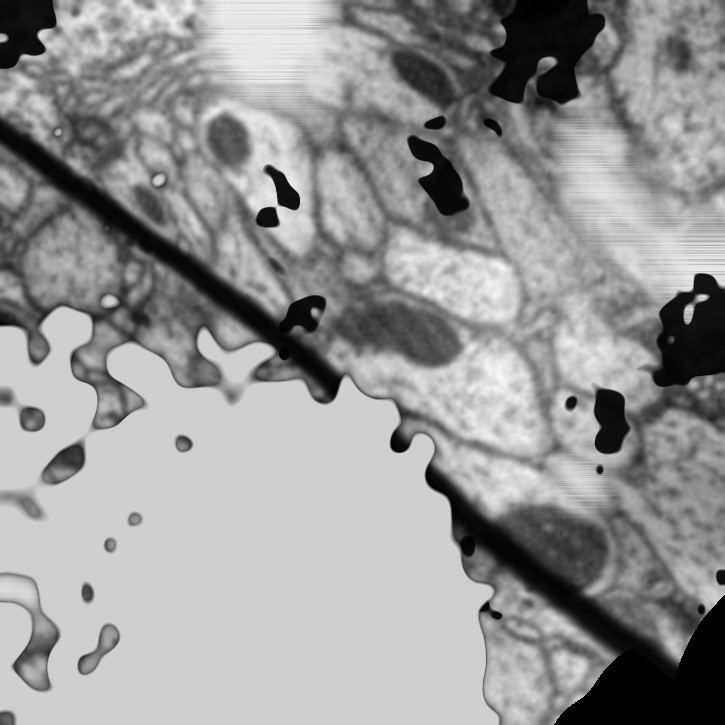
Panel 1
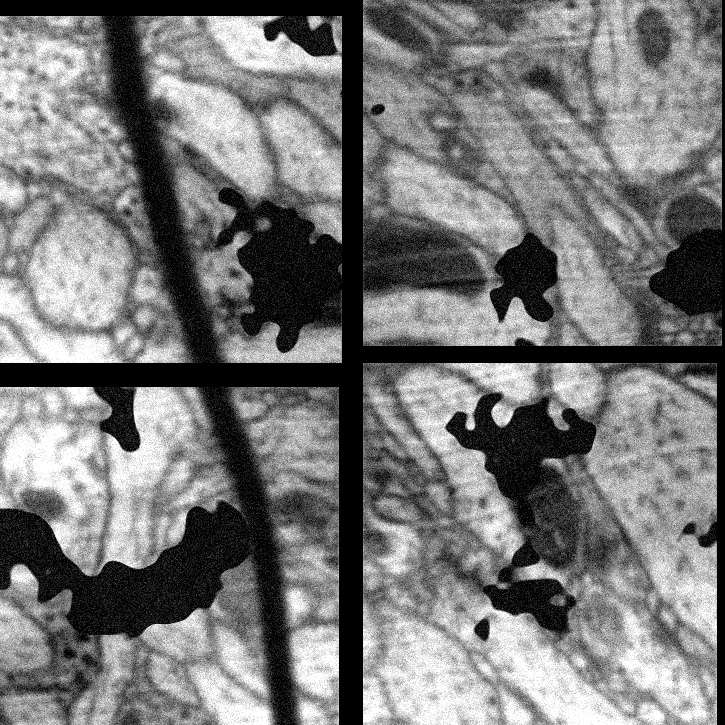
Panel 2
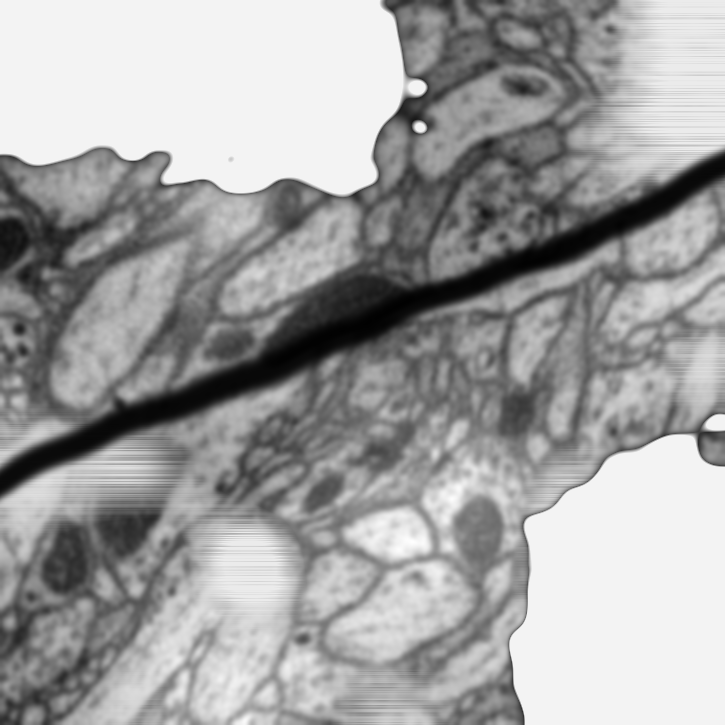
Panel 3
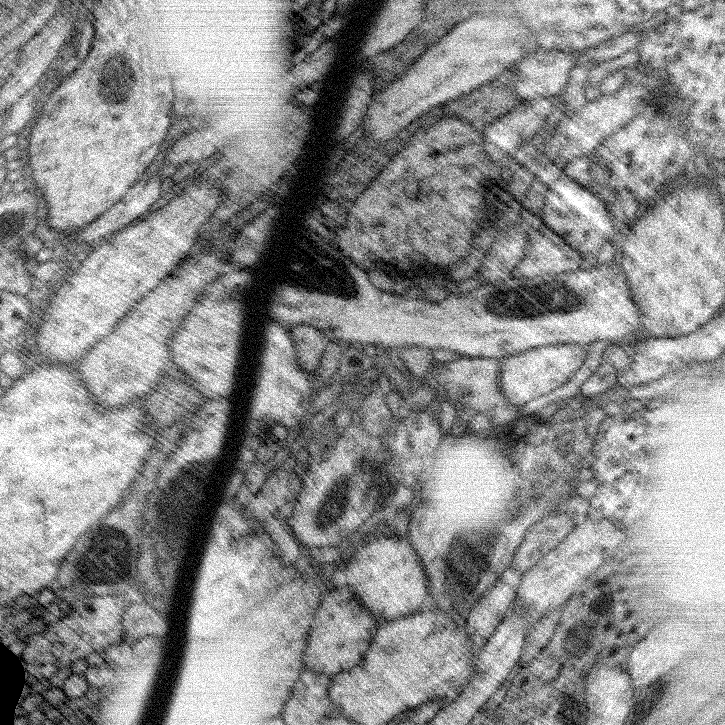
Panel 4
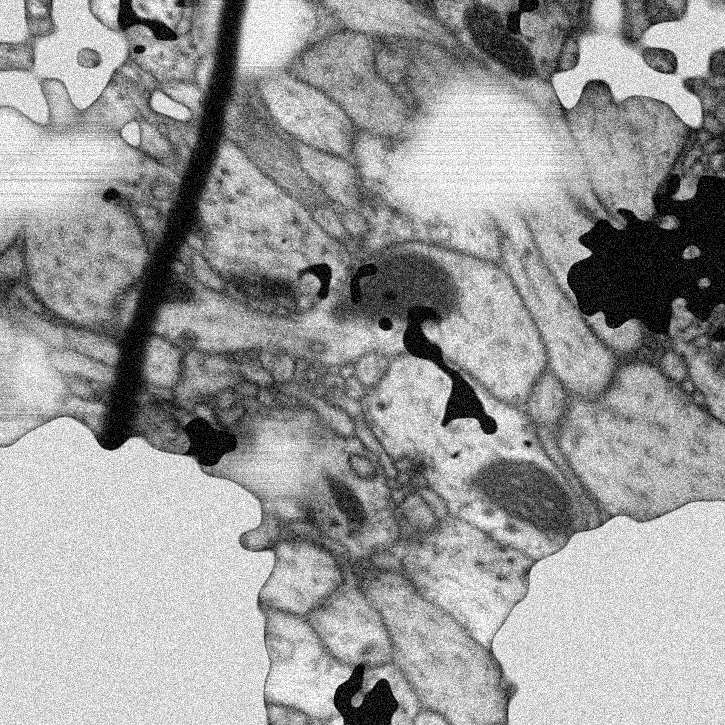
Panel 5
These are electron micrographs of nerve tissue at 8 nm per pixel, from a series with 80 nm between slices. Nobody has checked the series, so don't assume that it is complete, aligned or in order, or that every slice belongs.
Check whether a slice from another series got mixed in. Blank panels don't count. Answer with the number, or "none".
none

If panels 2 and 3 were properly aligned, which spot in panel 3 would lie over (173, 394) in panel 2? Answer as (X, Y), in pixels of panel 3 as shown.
(555, 340)

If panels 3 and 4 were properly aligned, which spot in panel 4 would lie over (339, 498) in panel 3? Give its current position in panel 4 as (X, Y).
(340, 527)

